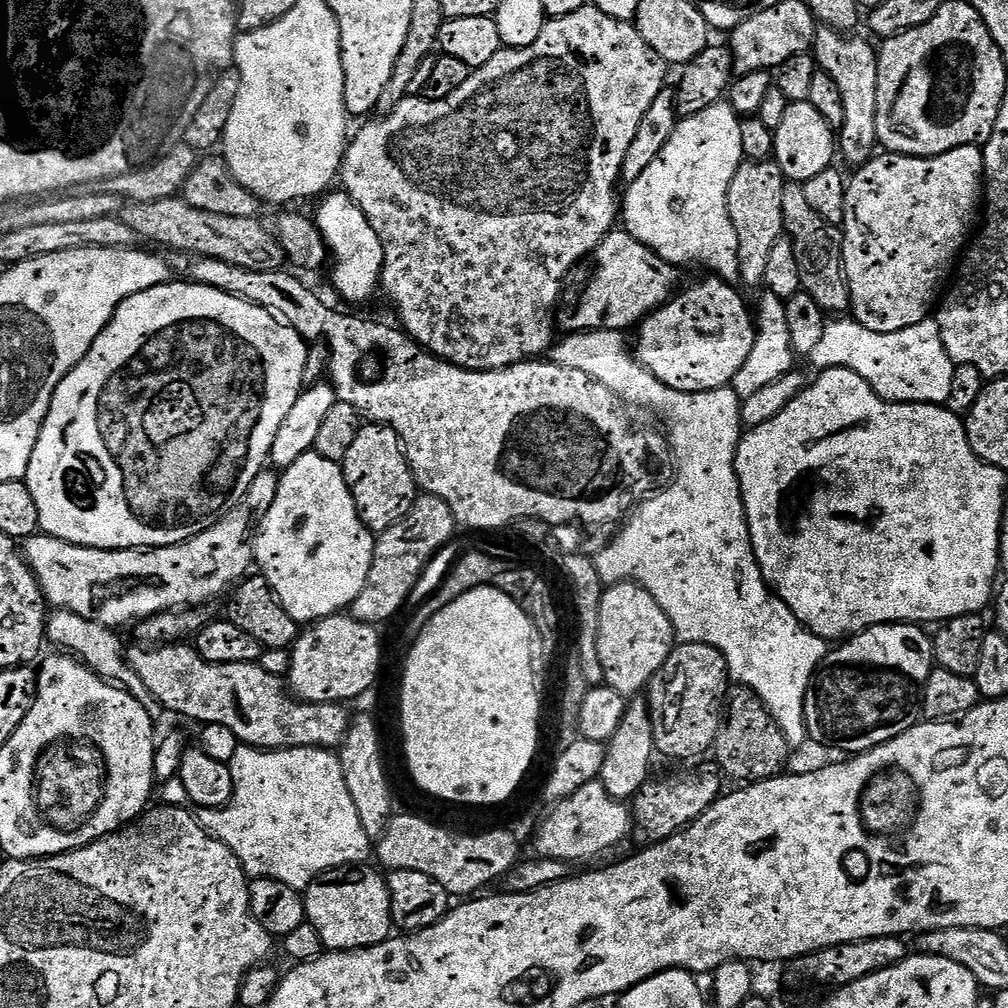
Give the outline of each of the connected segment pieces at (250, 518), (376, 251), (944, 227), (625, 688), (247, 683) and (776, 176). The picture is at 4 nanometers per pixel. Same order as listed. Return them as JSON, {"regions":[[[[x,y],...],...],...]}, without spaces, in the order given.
{"regions":[[[[275,471],[259,472],[234,510],[210,526],[210,530],[181,544],[147,550],[109,550],[84,548],[37,534],[23,541],[24,559],[36,575],[45,601],[53,609],[73,612],[113,630],[120,630],[123,624],[132,626],[149,620],[159,612],[208,606],[204,604],[220,595],[223,597],[253,571],[256,533],[270,506],[274,506],[274,498],[278,498],[279,485],[280,476]]],[[[336,191],[325,195],[319,201],[320,213],[315,213],[314,219],[324,235],[324,241],[328,244],[328,251],[334,261],[331,265],[333,286],[340,291],[342,299],[349,300],[352,304],[360,304],[378,292],[380,272],[384,269],[384,251],[382,242],[378,242],[378,234],[374,234],[374,226],[370,226],[366,214],[362,214],[362,210],[348,197],[347,192]]],[[[967,144],[937,156],[876,154],[853,172],[856,173],[848,180],[842,225],[844,277],[848,279],[852,299],[851,315],[866,330],[875,332],[897,332],[906,330],[906,326],[918,326],[918,322],[933,315],[946,281],[973,235],[972,223],[976,216],[978,220],[982,208],[983,151],[977,145]]],[[[614,584],[600,594],[598,614],[598,662],[602,662],[604,684],[625,698],[636,698],[662,670],[677,643],[670,618],[640,584]]],[[[184,642],[135,647],[129,647],[126,652],[130,666],[146,682],[150,694],[158,698],[161,709],[168,711],[169,708],[188,720],[197,720],[200,726],[226,726],[234,730],[241,745],[250,748],[336,750],[344,743],[350,723],[344,704],[308,704],[295,699],[285,681],[266,674],[259,663],[211,664],[200,657],[195,647]]],[[[745,160],[734,174],[728,191],[730,222],[738,234],[739,283],[748,288],[760,288],[766,278],[766,265],[774,242],[785,235],[782,218],[782,190],[786,181],[782,170],[772,160]]]]}

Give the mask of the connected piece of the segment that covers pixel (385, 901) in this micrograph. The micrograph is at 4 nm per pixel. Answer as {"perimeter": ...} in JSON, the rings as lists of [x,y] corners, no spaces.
{"perimeter":[[[368,867],[334,868],[317,876],[303,889],[307,923],[318,930],[318,938],[322,938],[325,949],[333,953],[352,954],[357,948],[375,948],[393,935],[388,881],[375,867]]]}

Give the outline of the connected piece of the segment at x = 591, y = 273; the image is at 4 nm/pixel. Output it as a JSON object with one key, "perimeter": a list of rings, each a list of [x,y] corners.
{"perimeter":[[[613,230],[592,251],[587,260],[576,265],[562,292],[558,305],[558,324],[568,334],[577,332],[618,332],[624,328],[635,329],[641,320],[658,311],[668,303],[677,291],[676,283],[680,280],[681,269],[663,258],[654,250],[650,250],[638,238],[634,238],[627,230]]]}

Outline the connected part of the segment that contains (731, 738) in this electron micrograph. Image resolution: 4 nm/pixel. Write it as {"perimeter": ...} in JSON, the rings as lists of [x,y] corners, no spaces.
{"perimeter":[[[729,687],[714,745],[714,760],[721,773],[729,781],[741,780],[739,783],[744,786],[754,786],[759,780],[775,780],[783,773],[780,771],[788,760],[788,751],[788,740],[758,694],[749,688]]]}

